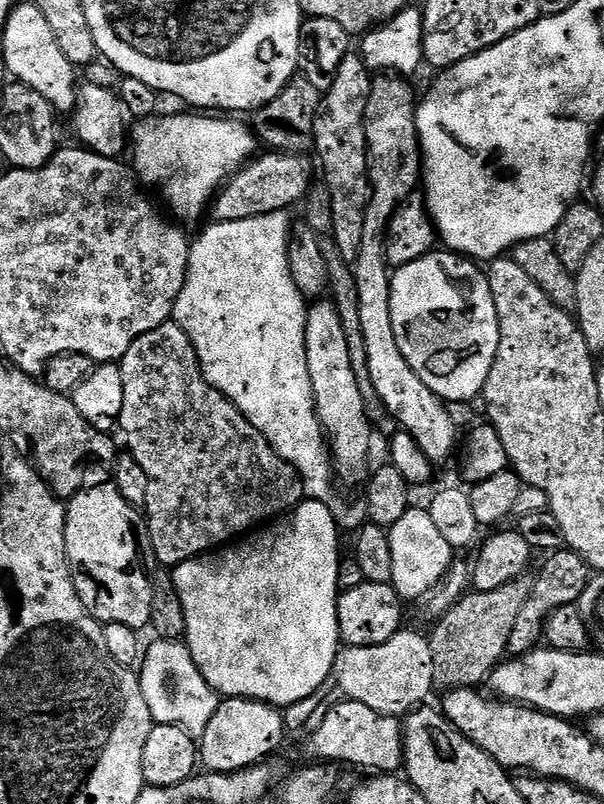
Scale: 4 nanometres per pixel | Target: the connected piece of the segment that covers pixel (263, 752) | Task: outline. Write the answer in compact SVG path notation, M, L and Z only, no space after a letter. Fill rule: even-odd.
M243 696L221 699L218 710L214 710L214 718L206 726L206 734L198 737L199 763L210 772L240 772L243 768L253 768L256 764L265 763L271 752L280 748L284 740L284 716L279 707L263 704L260 700L245 700Z

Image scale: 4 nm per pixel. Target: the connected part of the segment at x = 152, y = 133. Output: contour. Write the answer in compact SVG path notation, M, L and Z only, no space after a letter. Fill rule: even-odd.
M224 114L192 115L196 116L145 116L137 123L140 125L130 132L131 171L141 185L149 184L164 195L165 202L172 207L171 215L180 222L196 220L203 212L205 215L224 181L240 171L258 152L258 137L245 121L245 125L240 121L243 119L229 118Z

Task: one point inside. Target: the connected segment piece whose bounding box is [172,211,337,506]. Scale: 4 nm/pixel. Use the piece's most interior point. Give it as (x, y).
(245, 318)

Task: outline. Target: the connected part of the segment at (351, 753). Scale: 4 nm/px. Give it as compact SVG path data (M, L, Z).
M340 698L326 712L319 717L320 725L308 740L308 752L312 758L337 766L357 764L360 768L372 768L368 770L376 774L396 774L401 771L404 763L404 729L397 717L378 714L378 710L370 710L370 706L362 706L362 702L347 698Z

